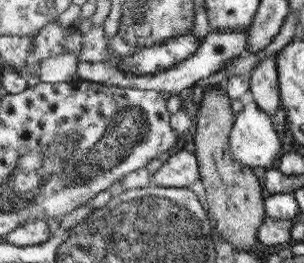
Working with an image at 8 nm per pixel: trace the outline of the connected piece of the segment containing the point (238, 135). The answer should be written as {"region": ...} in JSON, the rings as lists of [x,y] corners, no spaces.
{"region":[[[255,102],[248,103],[243,110],[237,113],[236,126],[233,133],[229,136],[229,152],[233,160],[241,166],[249,168],[272,169],[275,158],[281,149],[281,141],[272,124],[272,116],[262,111]]]}

